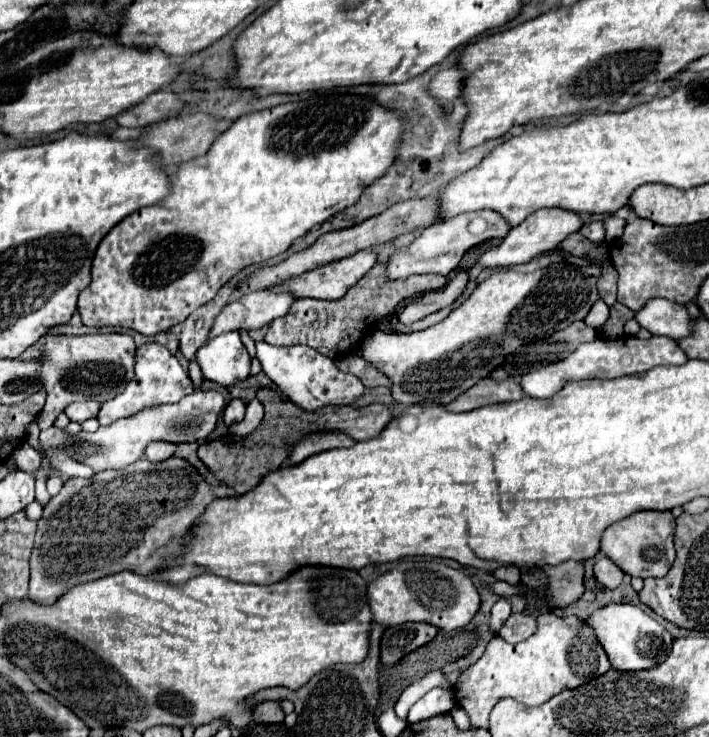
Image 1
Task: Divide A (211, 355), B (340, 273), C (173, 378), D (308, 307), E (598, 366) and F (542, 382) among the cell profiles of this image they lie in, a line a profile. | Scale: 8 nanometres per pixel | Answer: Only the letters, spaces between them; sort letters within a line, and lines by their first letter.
A
B
C
D
E F

